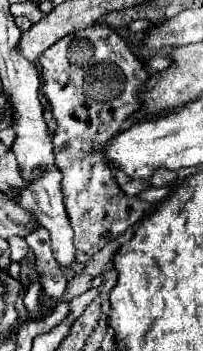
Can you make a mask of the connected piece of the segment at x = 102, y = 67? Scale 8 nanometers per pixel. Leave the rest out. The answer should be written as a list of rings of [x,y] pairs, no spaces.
[[[92,24],[90,28],[82,32],[72,32],[64,38],[60,38],[56,44],[52,44],[42,56],[42,80],[44,80],[44,96],[50,102],[54,120],[56,120],[56,132],[52,136],[54,142],[54,154],[56,154],[56,166],[62,172],[62,192],[64,192],[64,206],[70,218],[70,224],[74,228],[74,246],[76,246],[76,260],[88,262],[100,248],[104,248],[110,240],[124,234],[132,224],[136,224],[140,218],[144,218],[152,204],[140,202],[136,196],[128,196],[116,182],[116,178],[110,172],[110,166],[102,154],[102,150],[96,150],[94,144],[104,144],[110,140],[138,110],[138,88],[148,78],[148,72],[142,68],[140,60],[130,52],[126,42],[110,30],[106,24]]]

